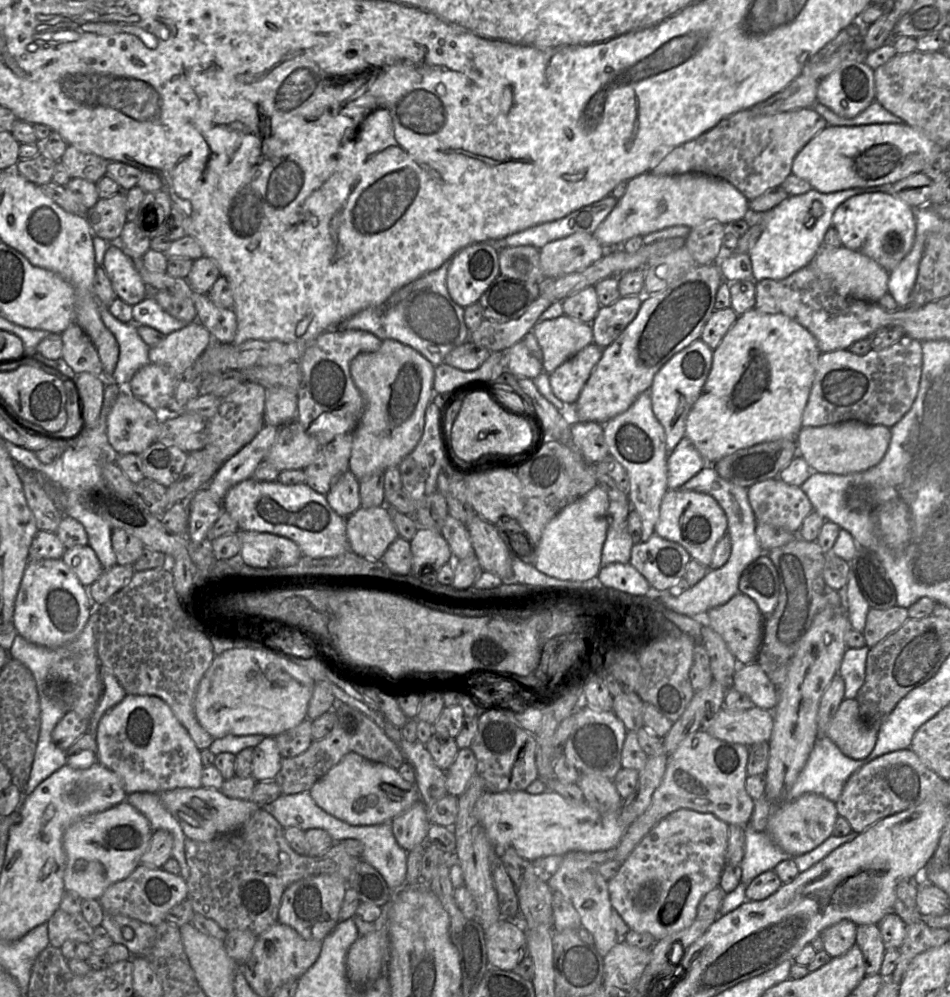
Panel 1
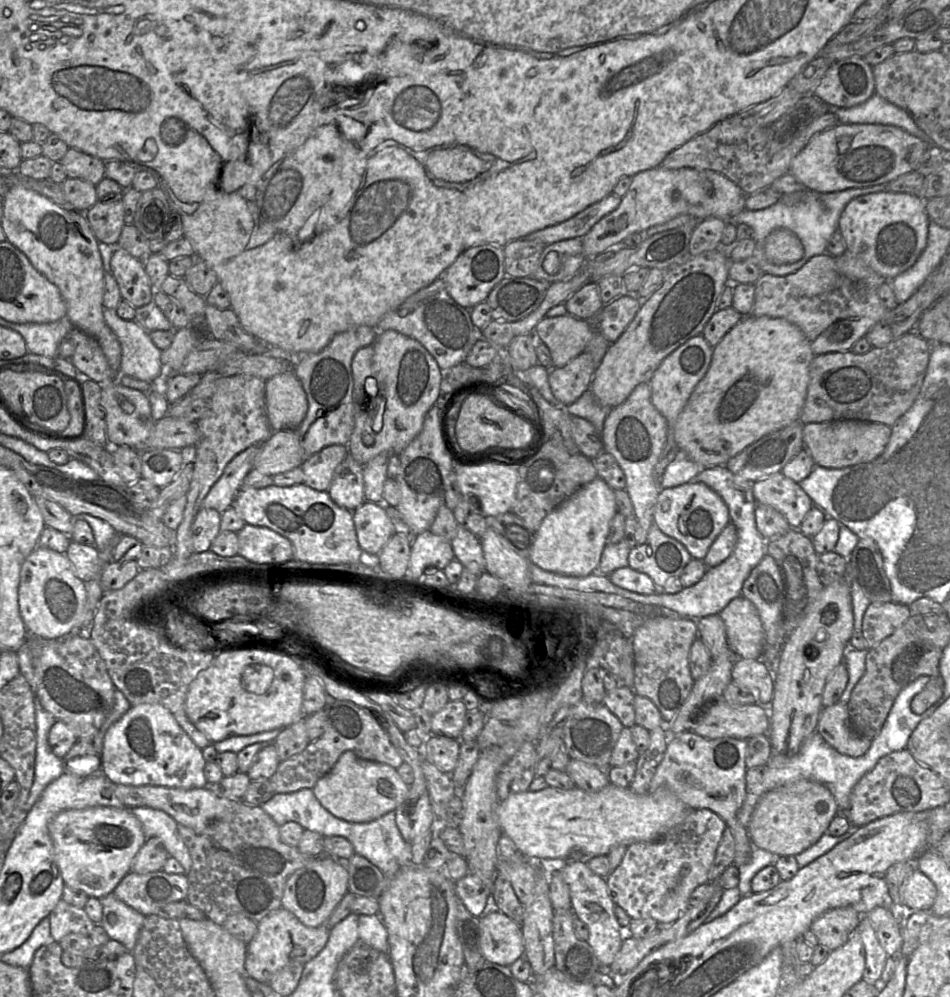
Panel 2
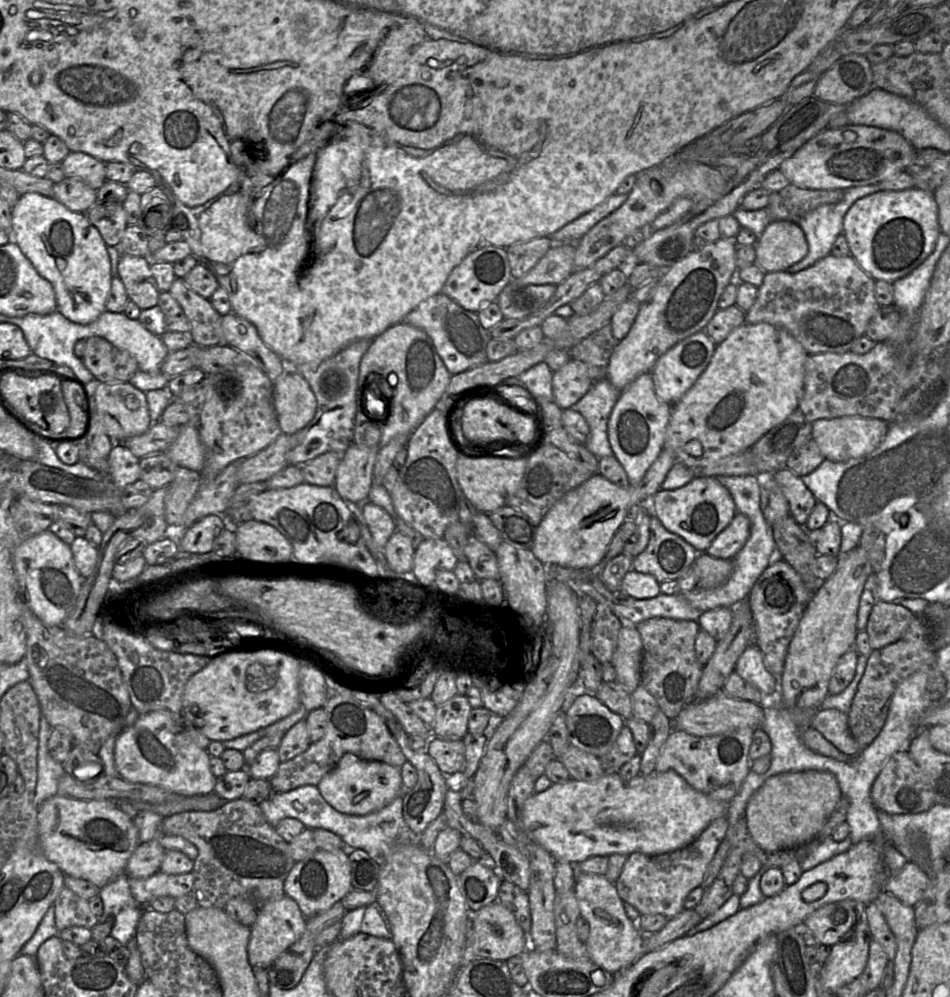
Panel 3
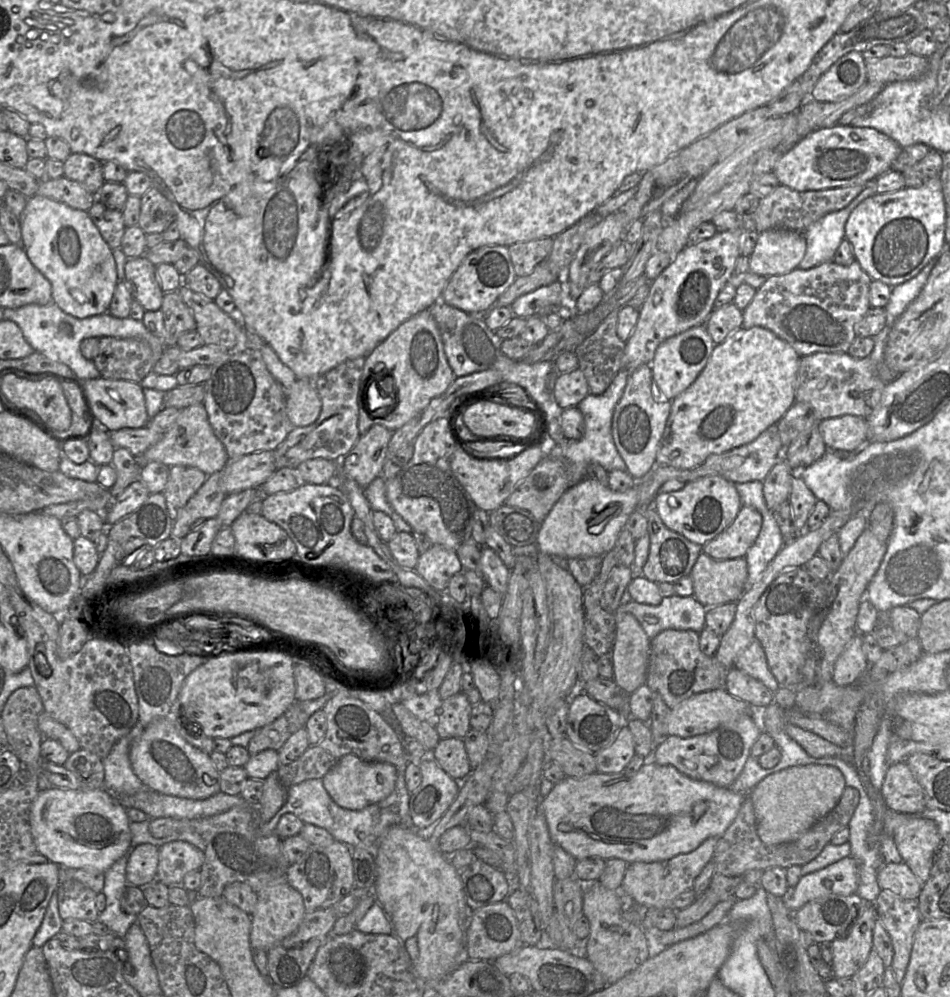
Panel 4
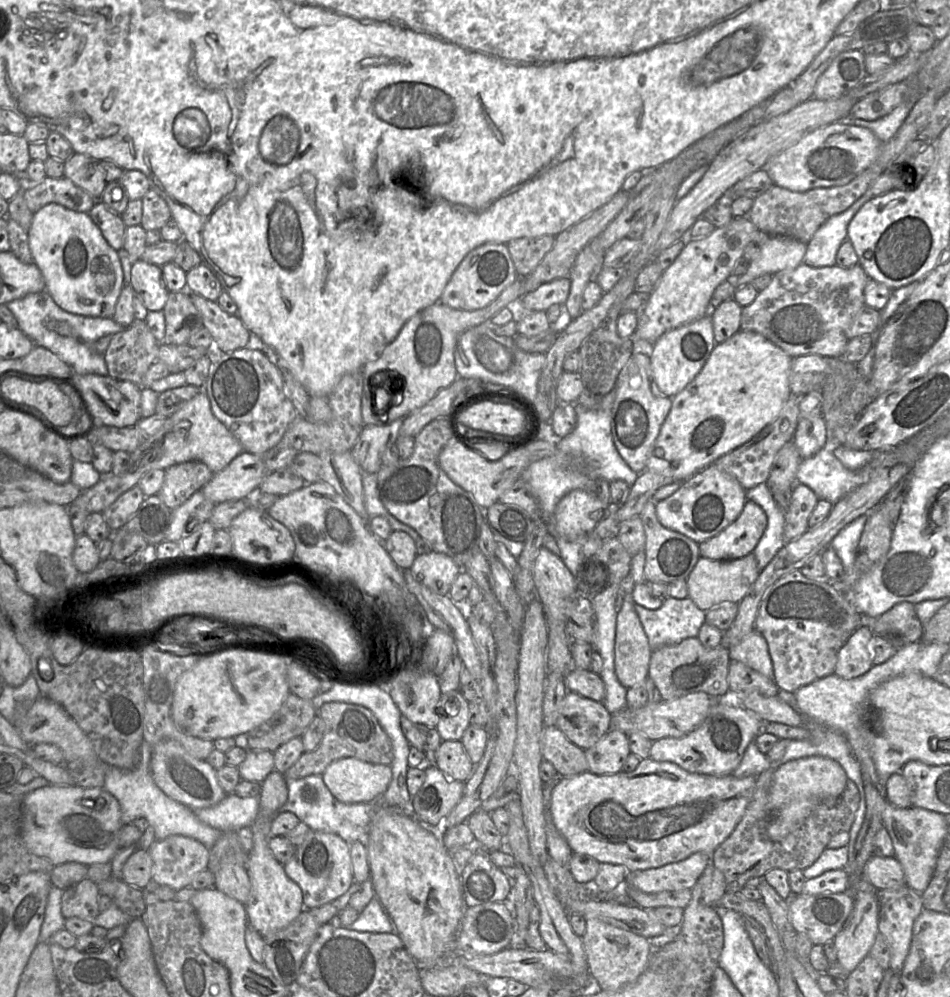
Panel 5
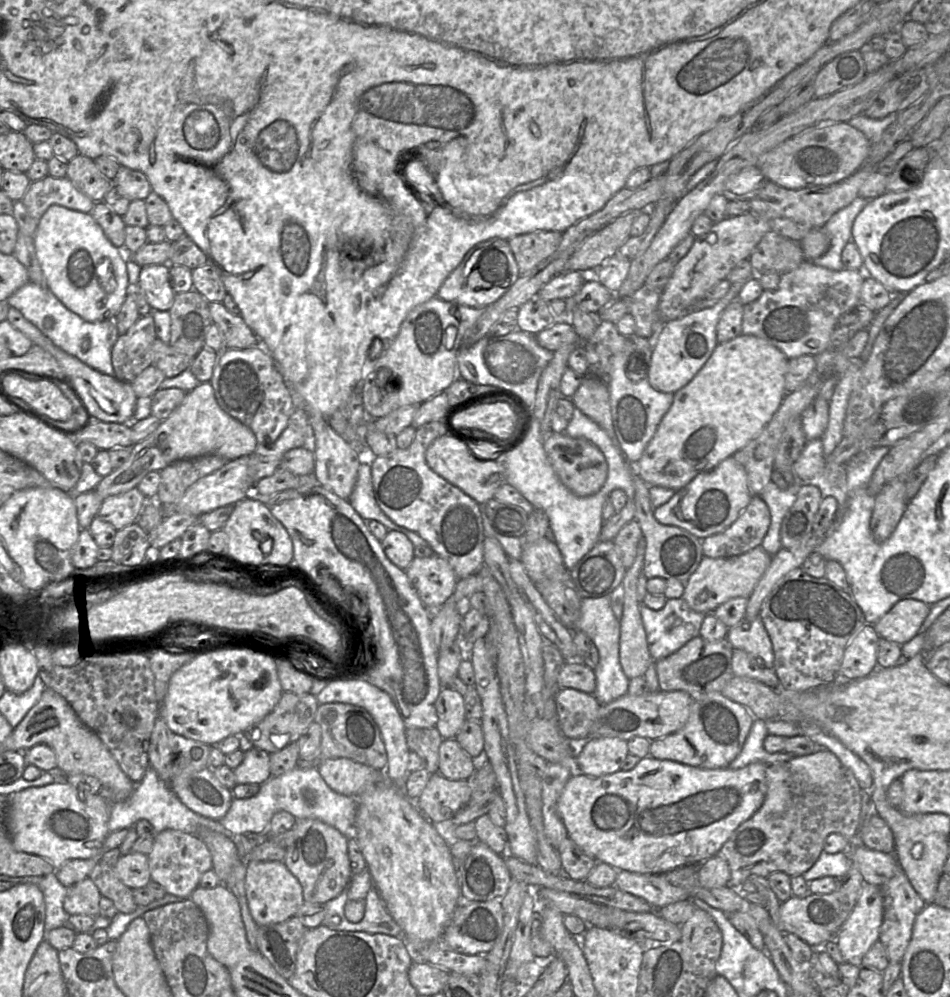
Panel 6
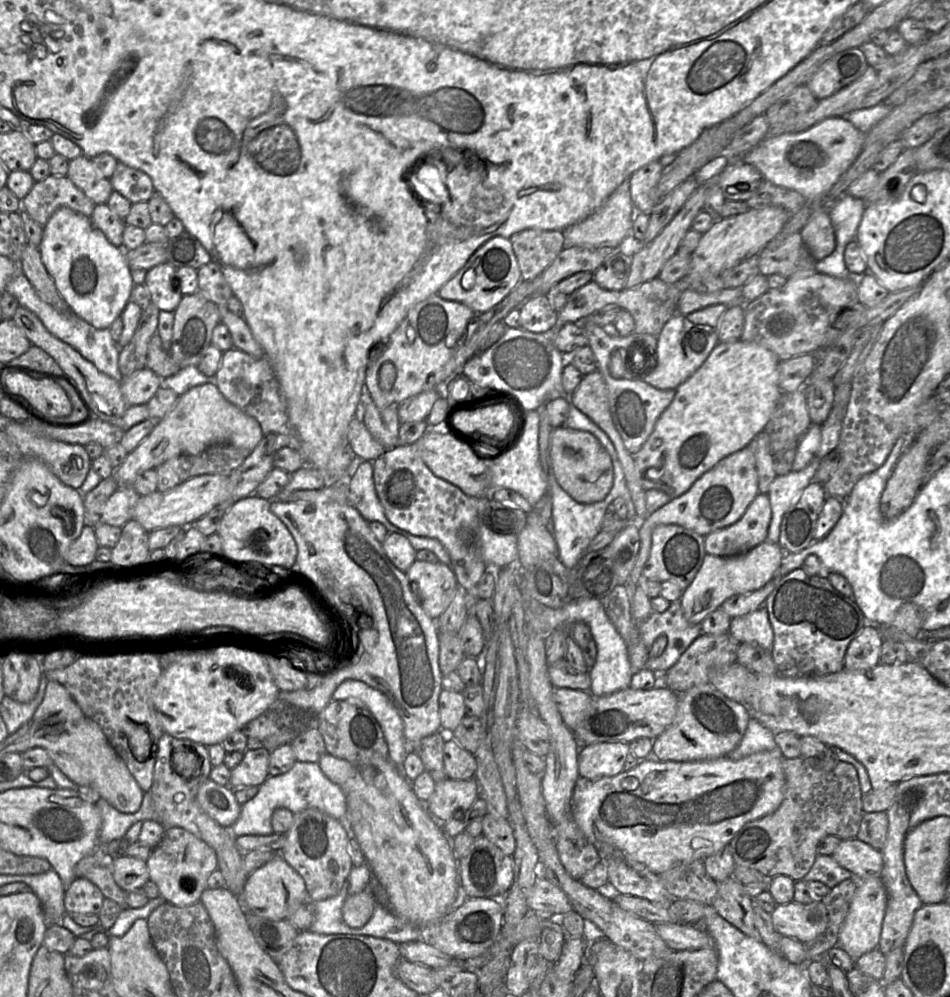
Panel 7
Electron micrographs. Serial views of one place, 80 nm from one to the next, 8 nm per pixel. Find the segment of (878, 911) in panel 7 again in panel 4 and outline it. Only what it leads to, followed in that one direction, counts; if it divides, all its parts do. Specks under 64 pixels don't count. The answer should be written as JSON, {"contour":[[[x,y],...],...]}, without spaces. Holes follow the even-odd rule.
{"contour":[[[866,903],[848,931],[832,941],[834,978],[851,978],[866,962],[873,947],[876,911]]]}

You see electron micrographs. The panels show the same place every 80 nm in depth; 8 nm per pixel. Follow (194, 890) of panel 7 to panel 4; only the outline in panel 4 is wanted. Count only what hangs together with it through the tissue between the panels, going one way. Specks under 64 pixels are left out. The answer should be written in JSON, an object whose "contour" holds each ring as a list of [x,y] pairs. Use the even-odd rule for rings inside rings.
{"contour":[[[172,841],[159,847],[156,880],[166,886],[181,885],[185,875],[199,870],[204,851],[185,841]]]}

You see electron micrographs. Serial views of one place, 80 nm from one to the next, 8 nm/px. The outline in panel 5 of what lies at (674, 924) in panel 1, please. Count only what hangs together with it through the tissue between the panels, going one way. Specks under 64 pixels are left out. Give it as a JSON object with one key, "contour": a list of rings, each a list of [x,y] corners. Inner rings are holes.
{"contour":[[[696,852],[679,862],[627,872],[625,884],[645,893],[691,889],[710,862],[710,854]]]}

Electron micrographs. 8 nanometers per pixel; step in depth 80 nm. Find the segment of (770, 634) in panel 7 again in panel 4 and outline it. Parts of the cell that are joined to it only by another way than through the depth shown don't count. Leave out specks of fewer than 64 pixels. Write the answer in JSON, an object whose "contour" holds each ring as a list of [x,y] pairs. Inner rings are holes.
{"contour":[[[756,638],[738,656],[734,667],[762,682],[773,693],[780,688],[769,669],[764,649]]]}

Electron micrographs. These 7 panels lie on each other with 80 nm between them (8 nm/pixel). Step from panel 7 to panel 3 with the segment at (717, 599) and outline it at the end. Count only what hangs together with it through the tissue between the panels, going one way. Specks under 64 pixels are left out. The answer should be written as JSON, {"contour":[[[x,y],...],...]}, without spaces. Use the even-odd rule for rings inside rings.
{"contour":[[[699,553],[694,570],[698,578],[698,586],[704,589],[717,587],[727,581],[732,572],[732,562],[729,559],[718,559],[707,553]]]}

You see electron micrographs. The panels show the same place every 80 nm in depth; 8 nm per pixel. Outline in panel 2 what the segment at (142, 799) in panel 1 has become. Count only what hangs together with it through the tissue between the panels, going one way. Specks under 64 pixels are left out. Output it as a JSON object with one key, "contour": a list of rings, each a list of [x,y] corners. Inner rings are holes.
{"contour":[[[134,807],[130,810],[140,822],[146,838],[160,838],[169,856],[182,865],[184,874],[187,875],[192,866],[192,860],[178,832],[177,822],[162,810],[149,807]]]}

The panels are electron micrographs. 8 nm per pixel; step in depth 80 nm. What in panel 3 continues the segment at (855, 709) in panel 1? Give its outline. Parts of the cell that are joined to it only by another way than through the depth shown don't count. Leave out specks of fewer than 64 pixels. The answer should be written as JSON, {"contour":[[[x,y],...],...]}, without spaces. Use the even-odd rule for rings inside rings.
{"contour":[[[818,709],[811,718],[810,727],[845,754],[855,757],[862,751],[850,732],[847,715],[839,710]]]}

